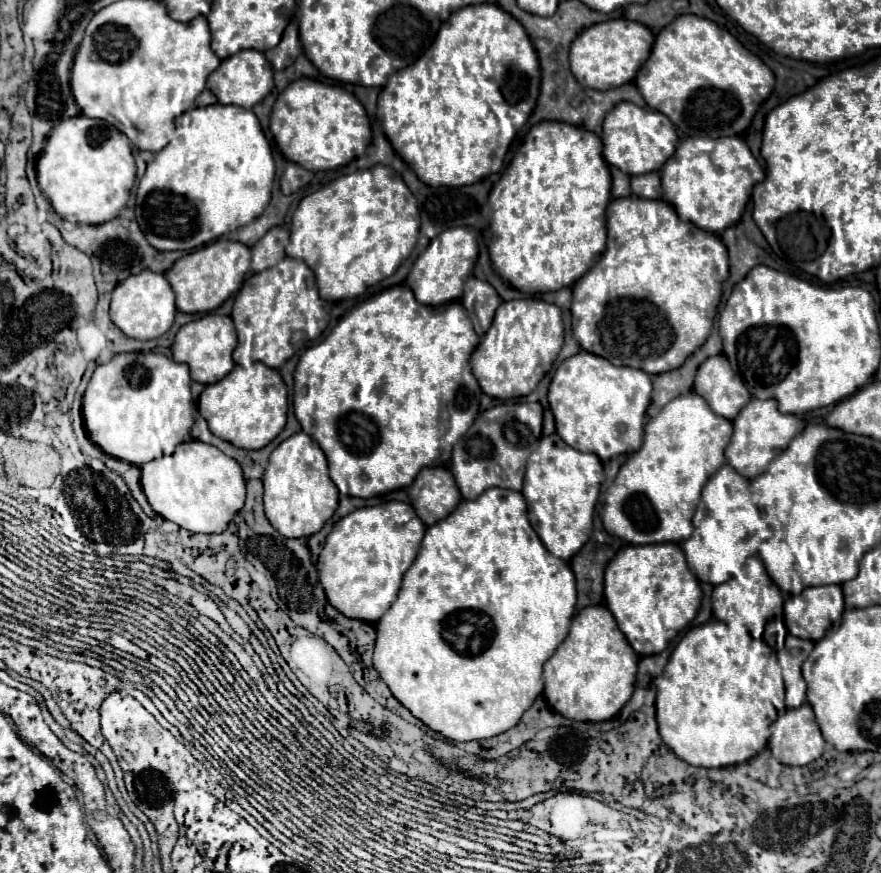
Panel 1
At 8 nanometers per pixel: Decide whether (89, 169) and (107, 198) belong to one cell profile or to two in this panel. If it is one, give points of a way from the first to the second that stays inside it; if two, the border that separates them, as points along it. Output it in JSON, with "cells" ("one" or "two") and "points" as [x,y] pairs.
{"cells":"one","points":[[91,186]]}

